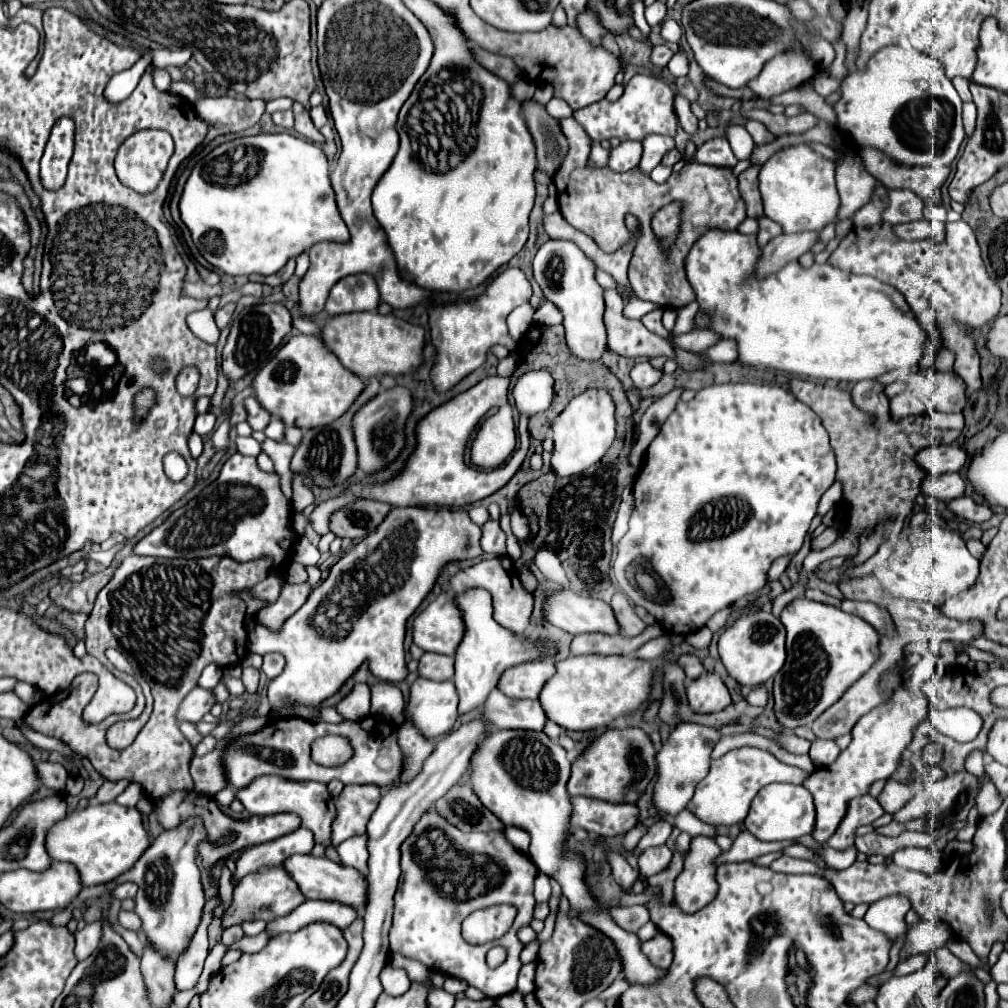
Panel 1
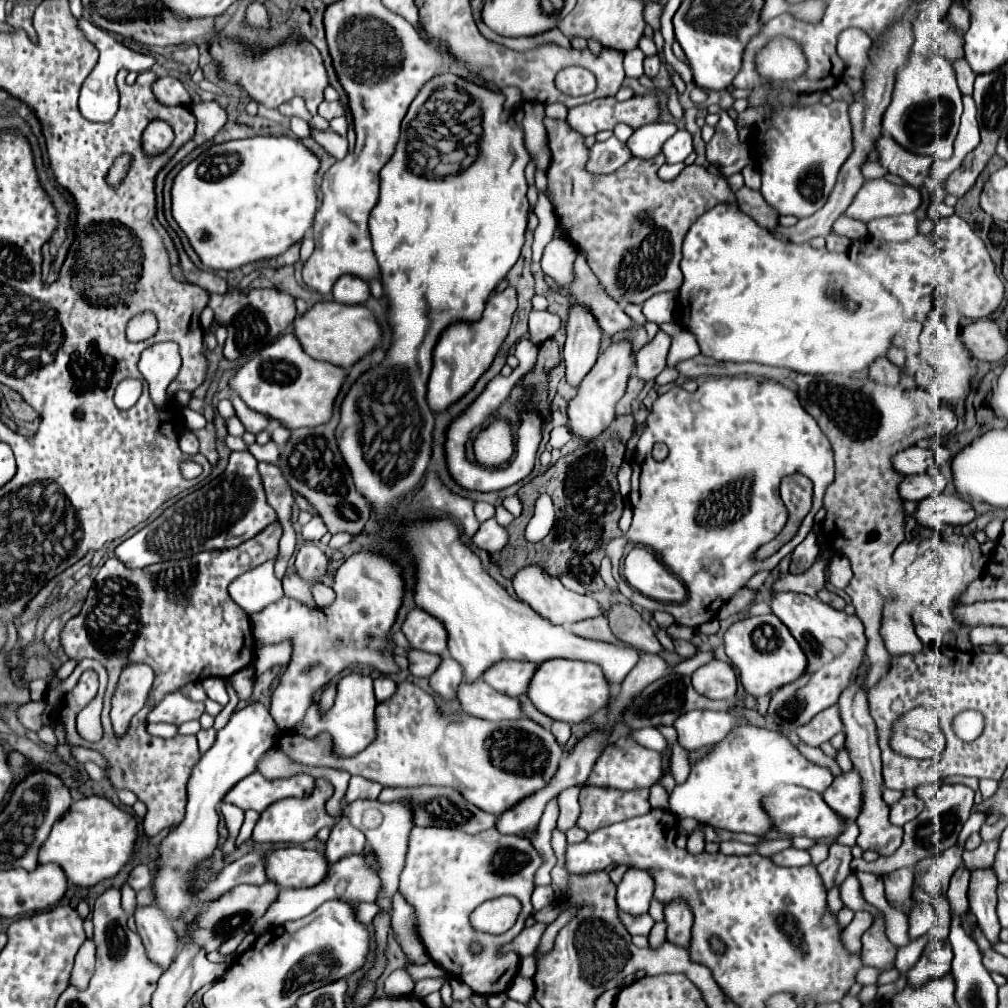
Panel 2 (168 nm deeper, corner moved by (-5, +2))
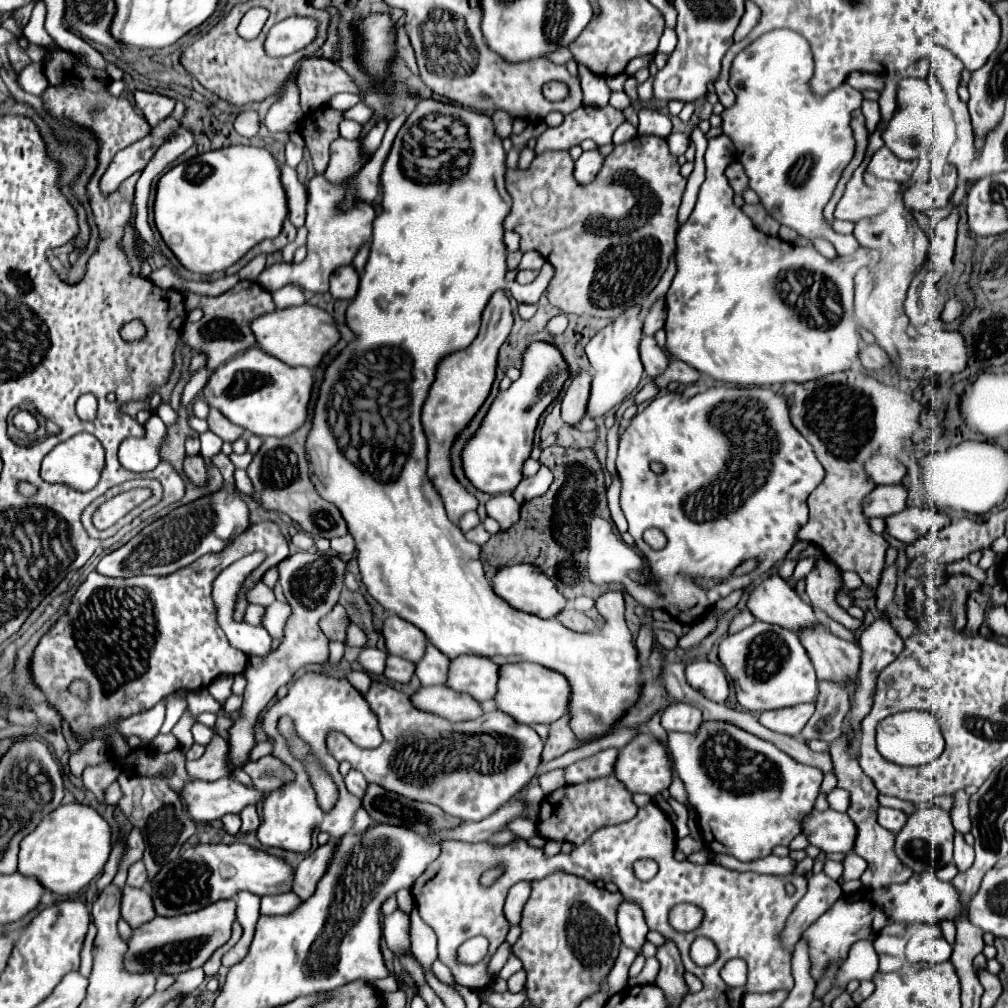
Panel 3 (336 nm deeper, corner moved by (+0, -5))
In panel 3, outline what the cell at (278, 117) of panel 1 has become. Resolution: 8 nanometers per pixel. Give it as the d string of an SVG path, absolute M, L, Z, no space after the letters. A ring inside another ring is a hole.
M288 142L288 144L286 144L286 164L288 164L288 166L296 168L298 162L302 160L302 156L304 156L304 150L302 150L302 148L298 148L294 142Z

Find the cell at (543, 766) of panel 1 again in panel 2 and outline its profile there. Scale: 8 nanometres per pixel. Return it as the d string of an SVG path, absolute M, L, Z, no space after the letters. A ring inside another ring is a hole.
M409 681L397 683L397 691L387 701L377 705L375 717L377 739L353 757L333 755L333 739L329 733L319 733L315 739L285 733L279 741L279 749L303 765L345 769L351 775L361 775L381 783L383 787L453 787L471 805L493 815L501 815L529 793L545 787L555 775L563 755L563 749L555 741L553 733L527 717L493 723L467 713L445 715L429 693ZM495 731L497 765L491 755Z

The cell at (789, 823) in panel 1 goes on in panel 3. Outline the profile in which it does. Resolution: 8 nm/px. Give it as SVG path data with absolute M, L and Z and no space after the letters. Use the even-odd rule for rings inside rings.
M812 810L800 820L800 828L808 842L822 852L850 852L854 846L856 826L846 812Z

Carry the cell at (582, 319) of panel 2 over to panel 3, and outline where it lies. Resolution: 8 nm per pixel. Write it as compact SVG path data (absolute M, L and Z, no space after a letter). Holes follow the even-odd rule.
M580 370L568 380L566 392L562 396L562 418L566 424L576 424L586 414L586 402L590 394L590 372Z

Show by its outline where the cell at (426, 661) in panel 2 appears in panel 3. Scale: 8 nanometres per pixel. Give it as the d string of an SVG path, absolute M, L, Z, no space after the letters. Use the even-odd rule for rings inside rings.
M388 656L388 662L386 662L386 672L384 676L394 680L394 682L410 682L416 668L416 664L404 660L404 658L398 658L398 656Z

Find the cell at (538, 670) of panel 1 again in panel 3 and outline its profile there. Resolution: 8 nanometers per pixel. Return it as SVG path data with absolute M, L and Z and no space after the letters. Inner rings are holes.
M460 656L450 662L448 686L456 692L474 696L476 700L492 700L496 696L496 682L500 678L500 666L490 658Z

